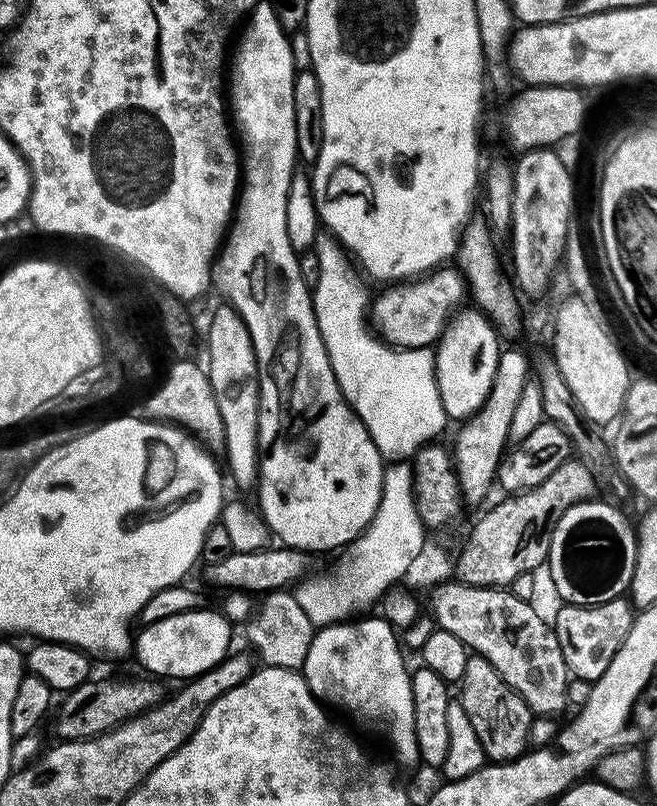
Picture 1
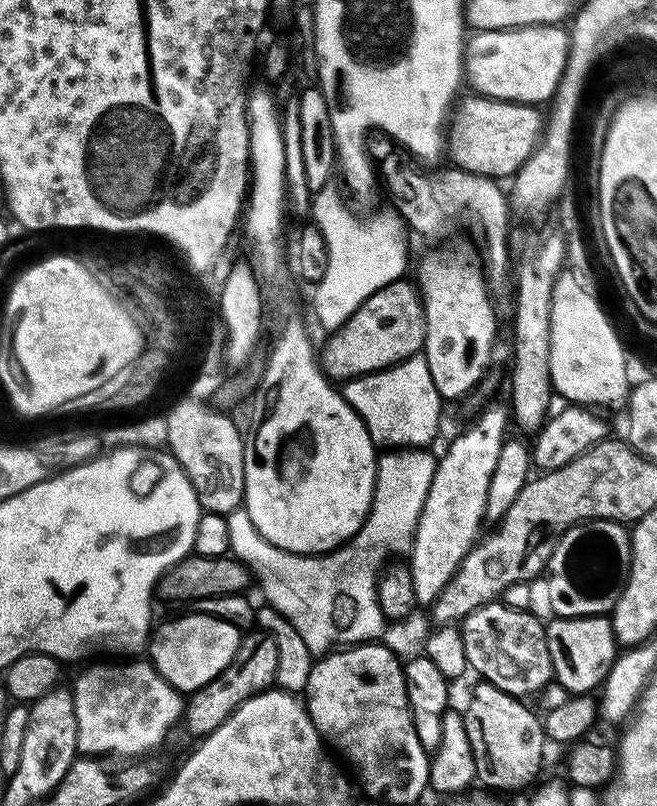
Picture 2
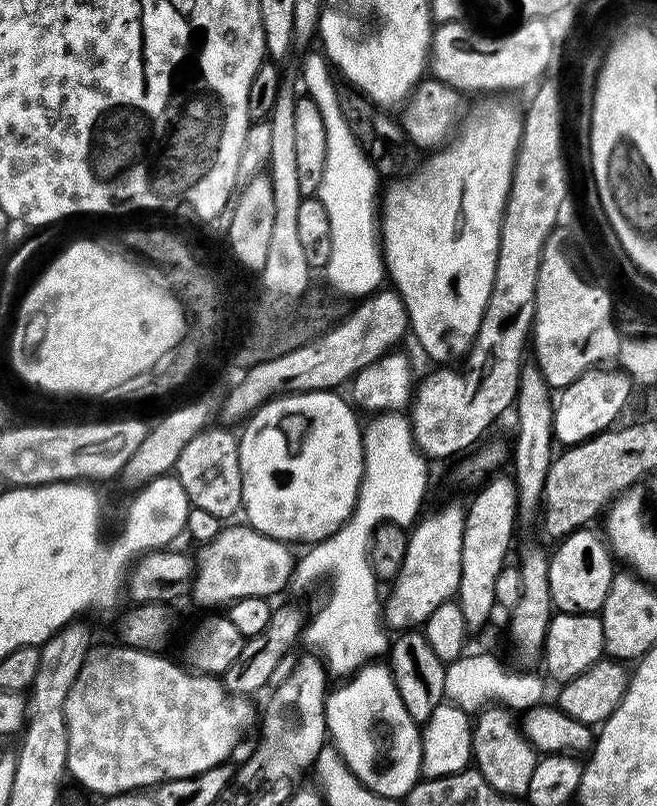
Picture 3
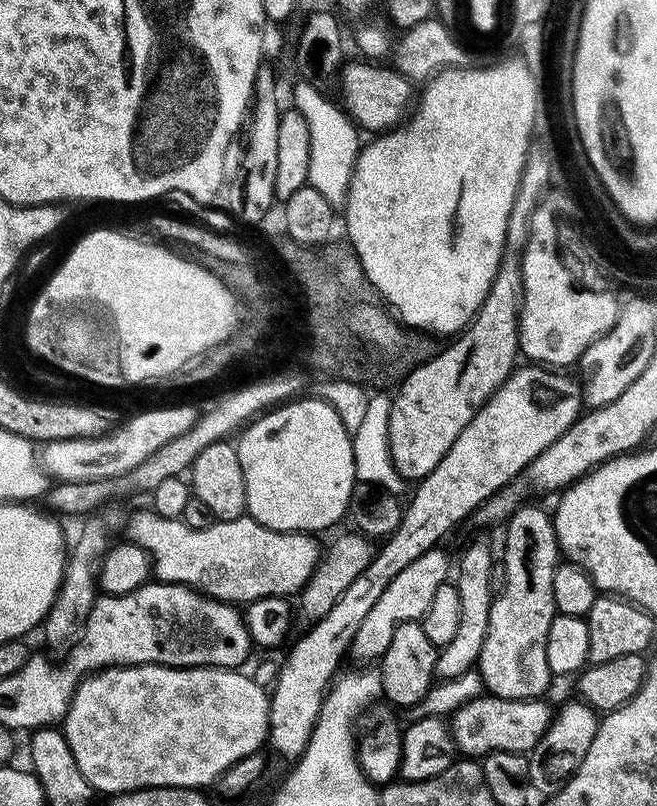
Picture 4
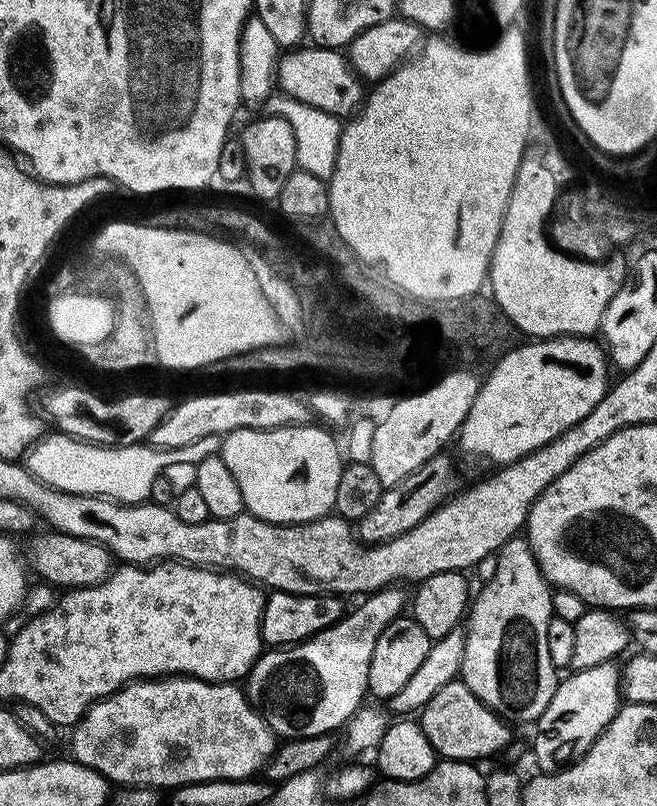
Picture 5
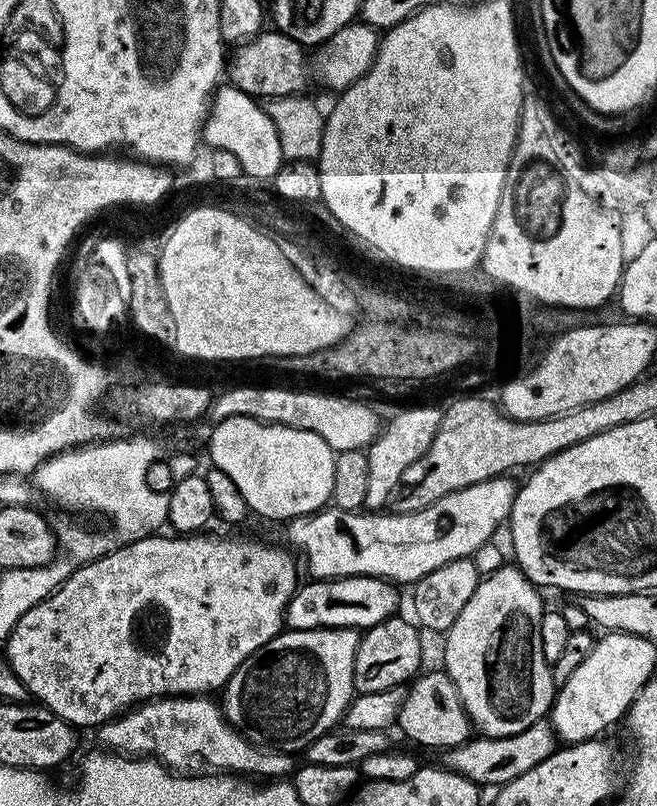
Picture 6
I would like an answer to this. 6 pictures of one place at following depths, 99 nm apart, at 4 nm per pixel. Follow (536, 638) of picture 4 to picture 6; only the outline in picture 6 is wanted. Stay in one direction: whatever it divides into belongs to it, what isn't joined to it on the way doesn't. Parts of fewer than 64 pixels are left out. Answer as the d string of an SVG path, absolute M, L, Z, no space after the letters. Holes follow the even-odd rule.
M519 567L500 568L483 577L462 609L462 614L450 626L444 640L443 671L454 682L464 703L464 709L472 727L479 735L506 738L510 734L522 734L526 726L545 719L552 701L556 698L558 685L552 680L552 670L542 655L542 618L546 605L540 595L541 589L533 584Z

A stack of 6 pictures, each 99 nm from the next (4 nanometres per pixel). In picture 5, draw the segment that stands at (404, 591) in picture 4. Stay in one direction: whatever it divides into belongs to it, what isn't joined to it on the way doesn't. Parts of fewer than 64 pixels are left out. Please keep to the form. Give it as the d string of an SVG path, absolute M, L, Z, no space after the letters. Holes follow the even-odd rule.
M389 586L365 595L353 612L305 640L261 651L242 689L272 733L280 738L326 736L347 725L369 695L370 658L382 630L405 611L406 594L404 598L400 588Z

